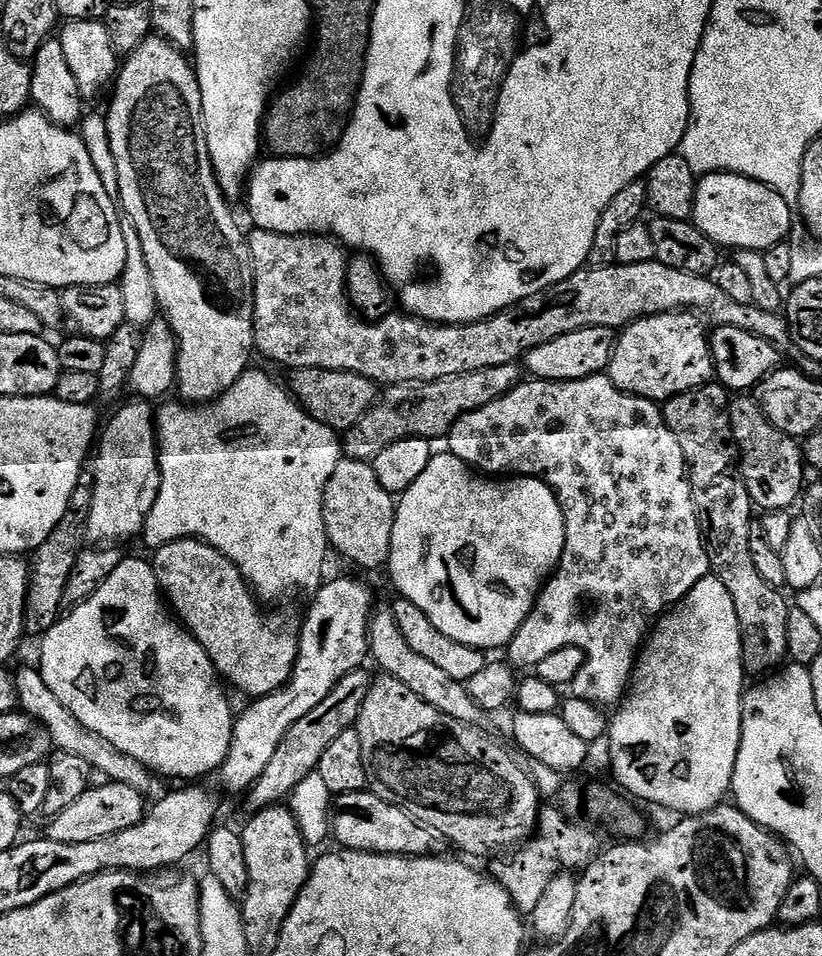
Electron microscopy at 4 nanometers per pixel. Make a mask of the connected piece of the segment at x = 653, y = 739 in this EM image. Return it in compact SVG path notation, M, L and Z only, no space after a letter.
M709 574L656 621L654 631L639 653L630 687L615 709L616 717L611 717L606 745L612 755L612 772L621 784L619 787L637 801L649 800L660 808L680 812L676 814L681 817L719 808L732 787L740 749L744 680L742 638L734 598L730 598L718 577Z

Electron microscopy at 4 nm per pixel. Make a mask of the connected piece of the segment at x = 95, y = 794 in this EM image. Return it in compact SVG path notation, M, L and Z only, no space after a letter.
M109 782L106 786L88 787L86 794L78 802L66 806L62 814L47 821L47 839L54 842L94 842L94 838L106 838L109 834L118 834L118 830L130 830L144 820L146 811L145 793L134 790L134 786L124 786Z

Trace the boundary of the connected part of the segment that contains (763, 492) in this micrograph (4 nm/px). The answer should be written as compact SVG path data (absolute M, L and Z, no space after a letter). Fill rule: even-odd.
M740 394L729 403L732 433L736 439L738 472L750 494L753 505L761 513L783 512L801 499L806 488L806 461L801 445L782 430L770 426L766 414L748 394Z

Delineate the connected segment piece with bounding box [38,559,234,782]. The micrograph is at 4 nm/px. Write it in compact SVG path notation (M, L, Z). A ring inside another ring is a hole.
M129 559L123 565L121 571L114 573L103 593L105 596L101 604L93 603L91 606L81 606L75 609L73 616L76 617L72 620L72 628L57 626L44 633L39 641L41 644L38 667L46 686L50 686L54 698L58 698L58 702L62 702L62 706L66 706L66 710L70 710L70 714L74 714L74 718L78 718L78 722L86 726L86 730L94 730L94 734L110 742L115 749L122 750L122 754L130 754L130 758L142 762L153 773L161 772L164 776L177 776L180 782L196 782L199 781L196 780L199 776L208 776L211 772L213 775L224 765L224 759L228 757L232 741L234 711L232 712L231 706L228 705L228 696L224 693L225 685L222 683L222 677L210 662L206 650L202 650L199 642L189 634L187 628L170 611L158 586L158 578L154 574L151 563L147 559L131 560Z

